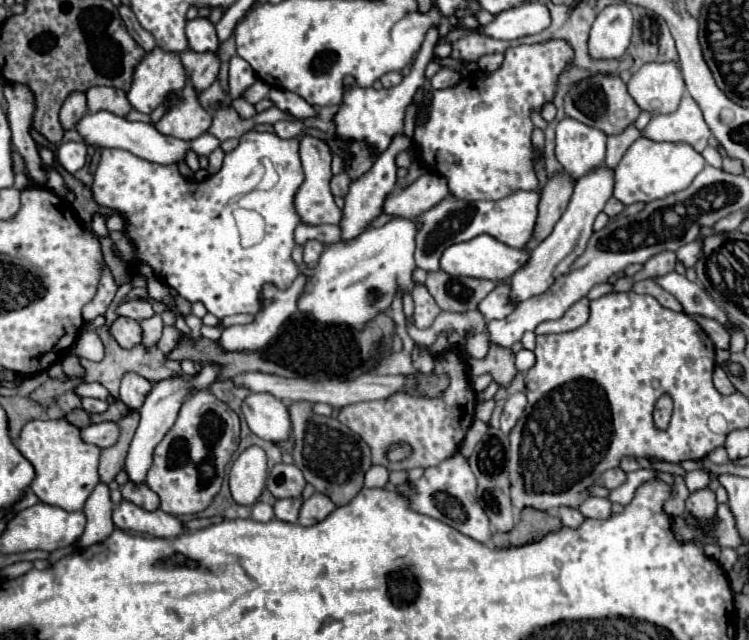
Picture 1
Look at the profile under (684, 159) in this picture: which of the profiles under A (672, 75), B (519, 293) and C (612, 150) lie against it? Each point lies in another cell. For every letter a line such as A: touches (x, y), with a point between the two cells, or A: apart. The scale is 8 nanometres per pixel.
A: apart
B: touches (613, 182)
C: touches (625, 152)

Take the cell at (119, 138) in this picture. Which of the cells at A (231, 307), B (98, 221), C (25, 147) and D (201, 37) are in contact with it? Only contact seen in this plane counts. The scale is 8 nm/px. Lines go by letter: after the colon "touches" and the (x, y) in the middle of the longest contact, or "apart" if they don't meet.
A: touches (138, 156)
B: apart
C: apart
D: apart

